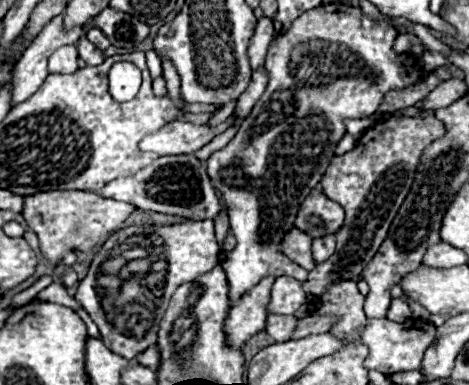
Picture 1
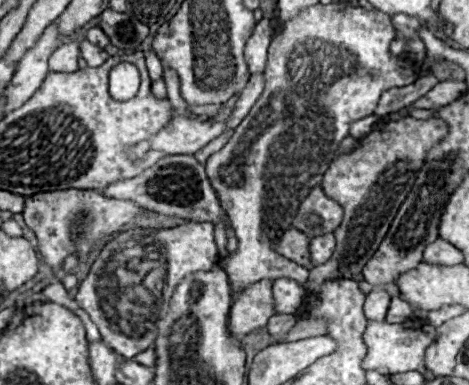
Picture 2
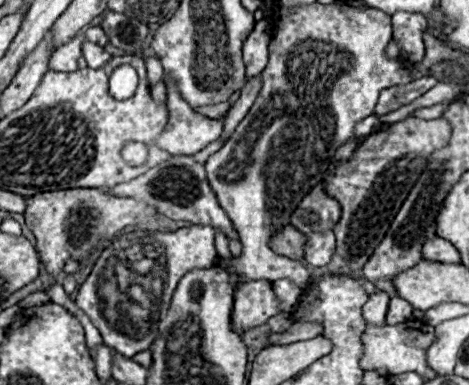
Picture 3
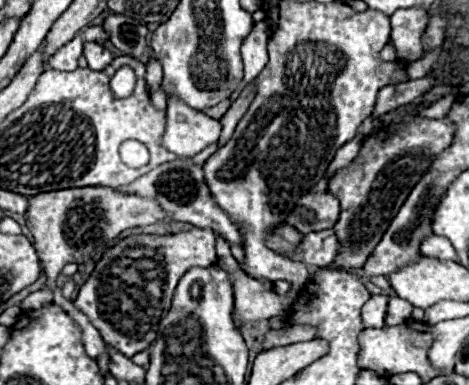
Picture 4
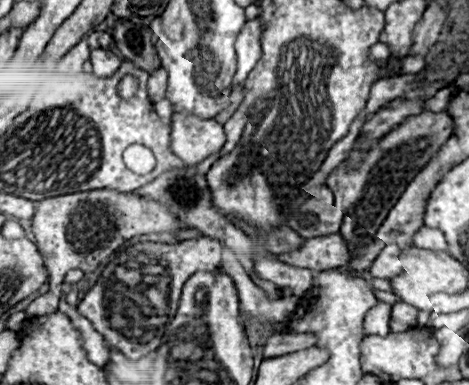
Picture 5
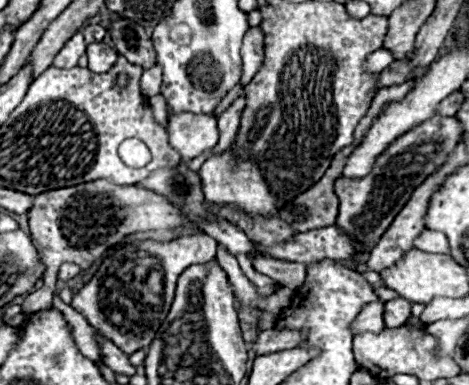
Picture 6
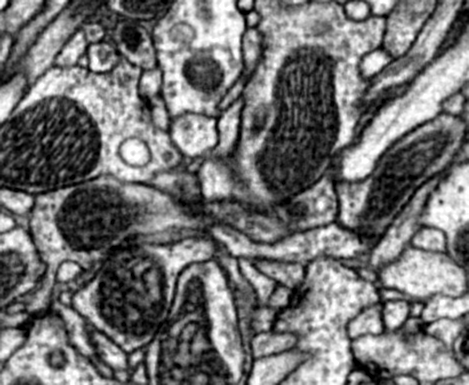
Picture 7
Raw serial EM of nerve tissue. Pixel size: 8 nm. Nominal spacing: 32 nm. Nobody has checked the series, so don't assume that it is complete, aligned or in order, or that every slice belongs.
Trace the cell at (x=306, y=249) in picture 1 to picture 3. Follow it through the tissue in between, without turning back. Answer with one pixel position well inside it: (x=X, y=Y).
(x=290, y=242)

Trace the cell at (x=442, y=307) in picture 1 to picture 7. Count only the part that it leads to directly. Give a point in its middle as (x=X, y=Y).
(x=420, y=274)

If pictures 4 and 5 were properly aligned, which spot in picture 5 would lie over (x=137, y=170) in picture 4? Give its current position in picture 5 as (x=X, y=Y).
(x=142, y=176)

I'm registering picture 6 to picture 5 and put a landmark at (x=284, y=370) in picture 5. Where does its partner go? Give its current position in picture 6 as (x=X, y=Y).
(x=279, y=364)

